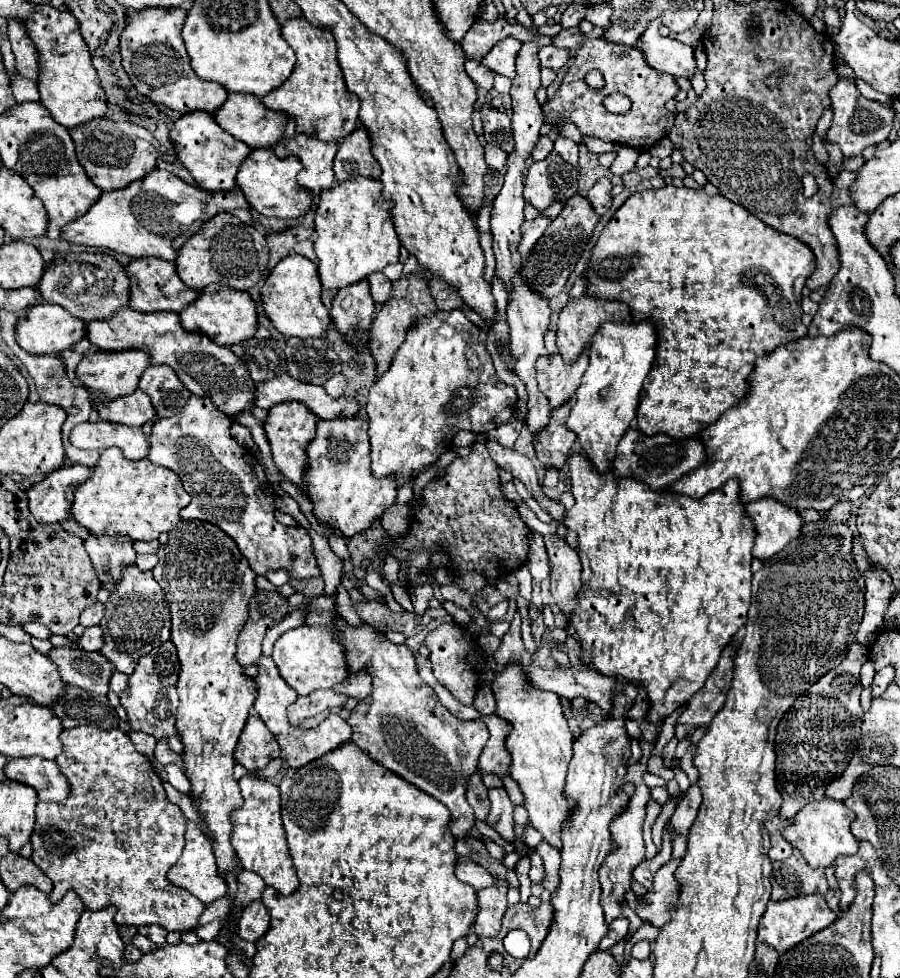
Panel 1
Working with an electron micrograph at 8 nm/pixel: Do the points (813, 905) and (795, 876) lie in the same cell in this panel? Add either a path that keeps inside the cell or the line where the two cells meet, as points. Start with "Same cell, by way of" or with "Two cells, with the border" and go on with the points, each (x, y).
Two cells, with the border (771, 901), (779, 902), (780, 900), (787, 900), (788, 898), (795, 898), (796, 896), (803, 895), (823, 895)

